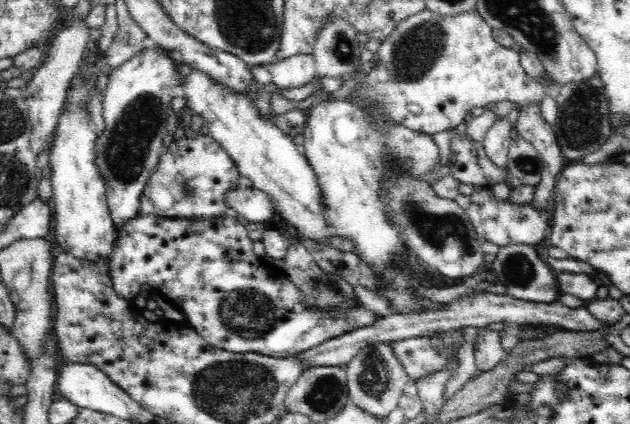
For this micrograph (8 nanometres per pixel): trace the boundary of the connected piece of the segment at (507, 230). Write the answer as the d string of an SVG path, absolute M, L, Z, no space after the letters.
M482 186L477 193L471 195L471 207L466 210L479 241L491 241L500 248L507 245L530 245L541 242L545 229L550 225L552 209L547 211L536 211L531 204L525 207L512 205L509 201L495 201L491 197L490 187Z

